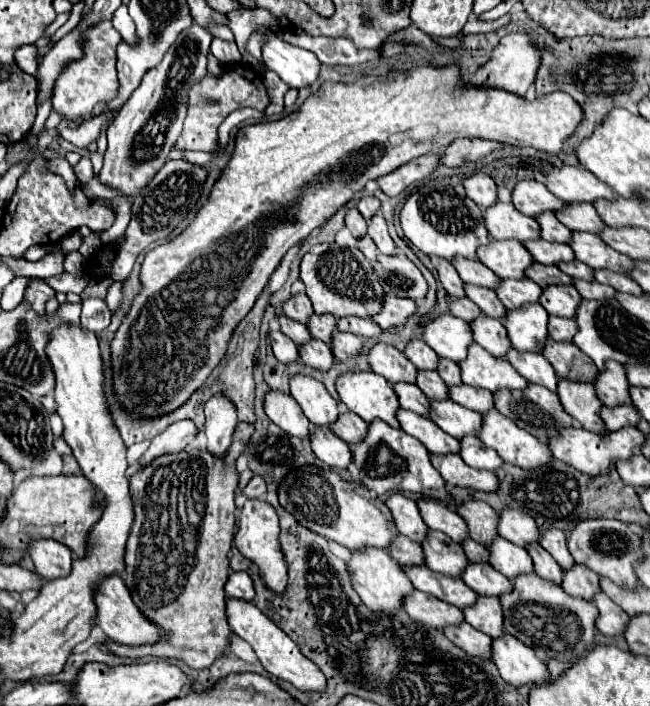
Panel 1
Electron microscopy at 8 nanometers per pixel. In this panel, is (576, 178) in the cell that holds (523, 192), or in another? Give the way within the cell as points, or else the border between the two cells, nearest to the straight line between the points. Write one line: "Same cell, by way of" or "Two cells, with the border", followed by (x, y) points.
Two cells, with the border (545, 183), (546, 187), (558, 199), (562, 199), (562, 201), (566, 201), (569, 204)

